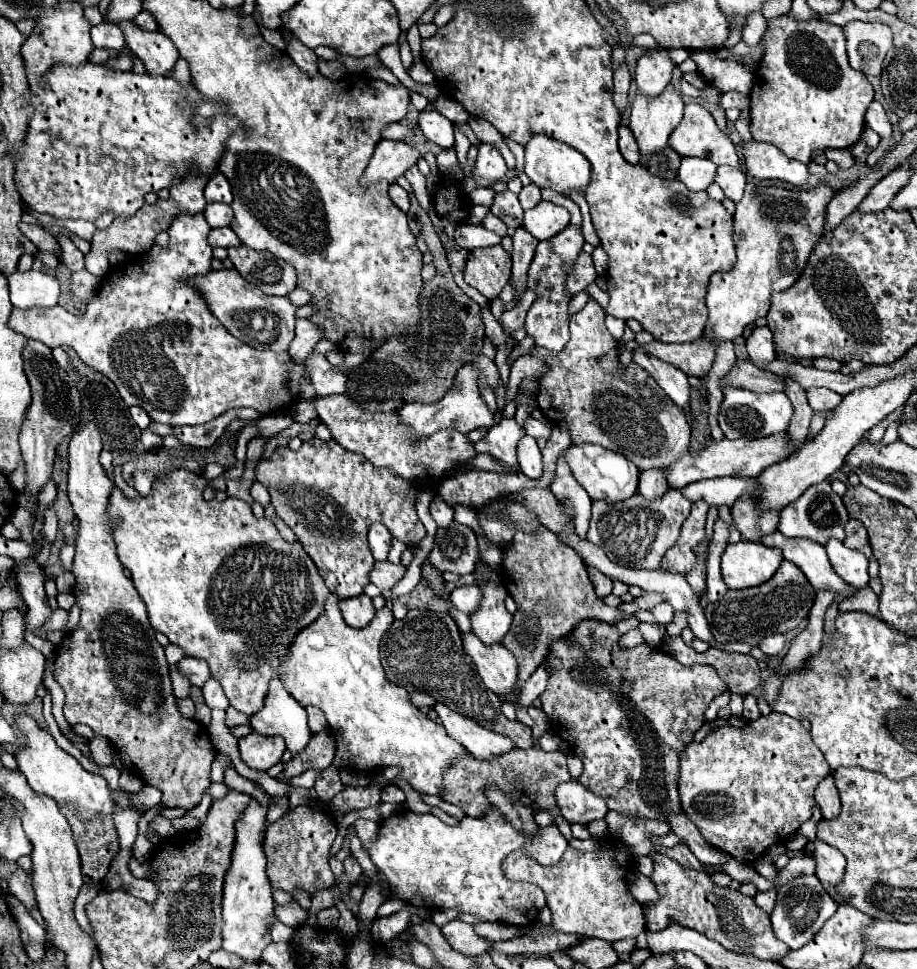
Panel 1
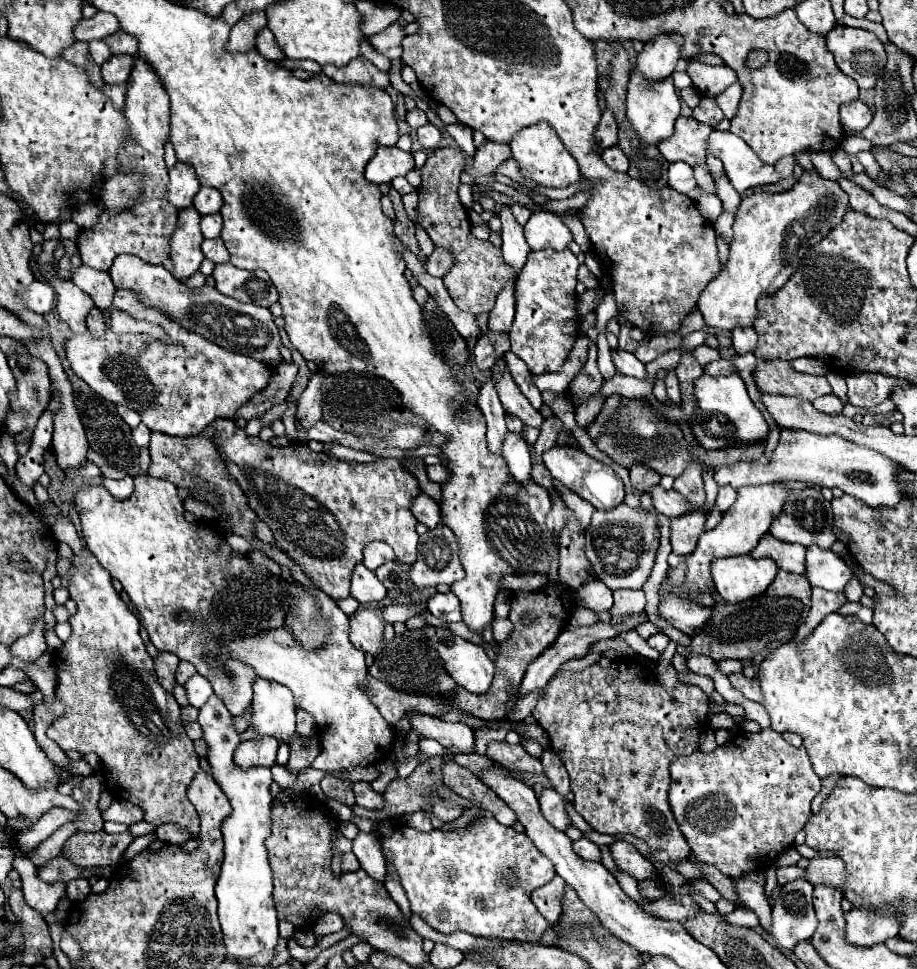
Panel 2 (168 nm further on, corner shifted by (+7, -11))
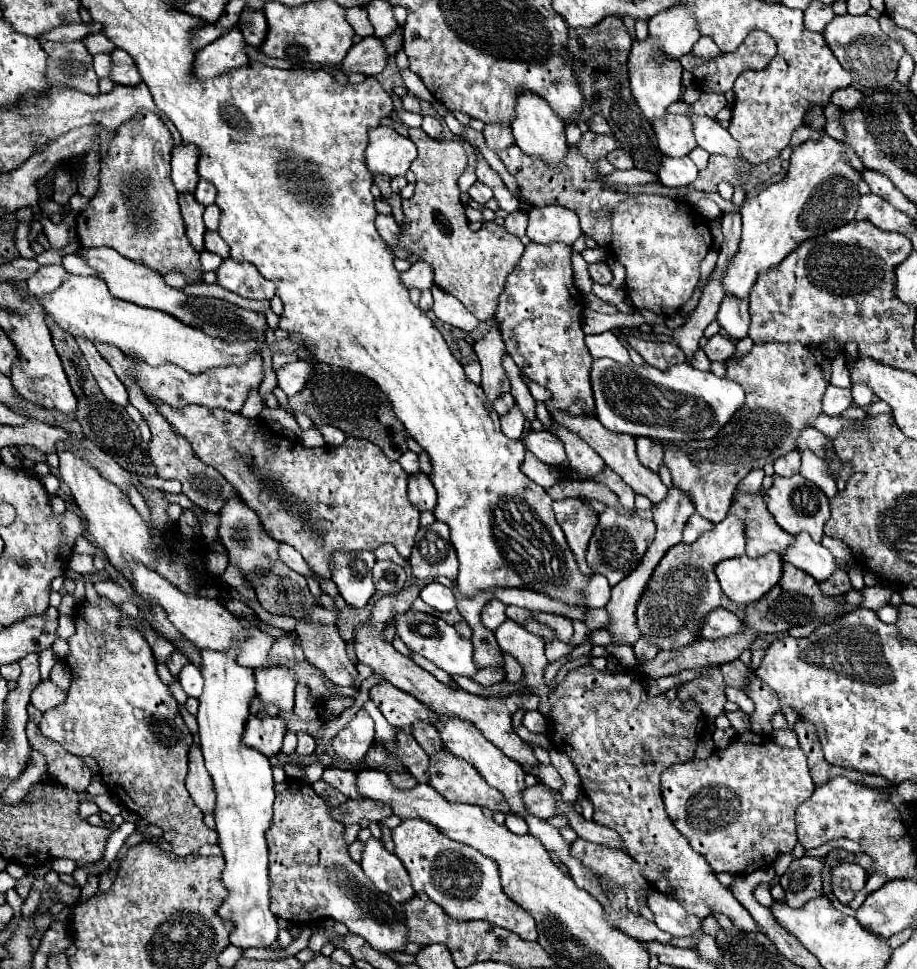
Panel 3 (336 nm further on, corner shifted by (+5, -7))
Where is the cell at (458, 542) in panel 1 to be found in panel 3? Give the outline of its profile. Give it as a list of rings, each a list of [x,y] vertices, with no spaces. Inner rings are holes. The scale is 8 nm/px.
[[[438,520],[428,528],[420,528],[408,562],[418,580],[446,576],[454,582],[458,576],[458,558],[450,542],[450,528]]]

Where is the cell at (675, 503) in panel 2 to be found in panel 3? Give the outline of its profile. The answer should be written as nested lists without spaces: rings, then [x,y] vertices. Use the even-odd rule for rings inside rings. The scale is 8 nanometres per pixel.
[[[554,410],[550,412],[550,416],[562,424],[564,428],[576,432],[584,442],[588,442],[598,454],[600,458],[606,462],[606,466],[610,466],[636,494],[644,494],[652,500],[652,504],[660,504],[664,498],[666,498],[666,492],[668,488],[662,484],[660,476],[650,472],[648,468],[644,468],[636,456],[636,438],[634,436],[626,436],[626,434],[620,434],[620,432],[610,432],[608,428],[602,428],[600,420],[596,418],[588,418],[588,416],[568,416],[564,410]]]

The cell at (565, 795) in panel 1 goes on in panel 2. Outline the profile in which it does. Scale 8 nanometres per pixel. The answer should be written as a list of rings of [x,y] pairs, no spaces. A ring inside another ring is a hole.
[[[544,788],[538,796],[538,802],[540,802],[540,810],[544,814],[544,818],[558,830],[566,830],[566,826],[570,826],[570,820],[564,812],[564,800],[562,796],[552,790],[552,788]]]

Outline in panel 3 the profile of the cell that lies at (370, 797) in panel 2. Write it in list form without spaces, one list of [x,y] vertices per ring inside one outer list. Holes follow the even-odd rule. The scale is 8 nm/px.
[[[326,768],[322,780],[332,784],[336,790],[346,794],[348,798],[362,798],[362,794],[356,788],[356,772],[352,770],[340,770],[340,768]]]

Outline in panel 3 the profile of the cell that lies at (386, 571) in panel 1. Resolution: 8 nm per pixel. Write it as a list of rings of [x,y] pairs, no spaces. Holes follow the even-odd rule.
[[[336,552],[336,554],[334,554],[332,580],[336,582],[336,586],[338,586],[338,590],[340,590],[340,596],[342,596],[350,606],[362,608],[362,606],[366,606],[368,600],[374,596],[376,588],[374,588],[372,576],[370,576],[374,562],[376,562],[374,552]]]

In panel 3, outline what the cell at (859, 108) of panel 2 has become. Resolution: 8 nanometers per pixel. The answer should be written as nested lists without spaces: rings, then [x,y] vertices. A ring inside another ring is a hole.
[[[848,86],[848,88],[842,88],[842,90],[836,90],[832,94],[832,104],[836,104],[838,108],[844,108],[844,110],[854,110],[858,108],[858,104],[864,100],[864,94],[860,90],[856,90],[854,86]]]

